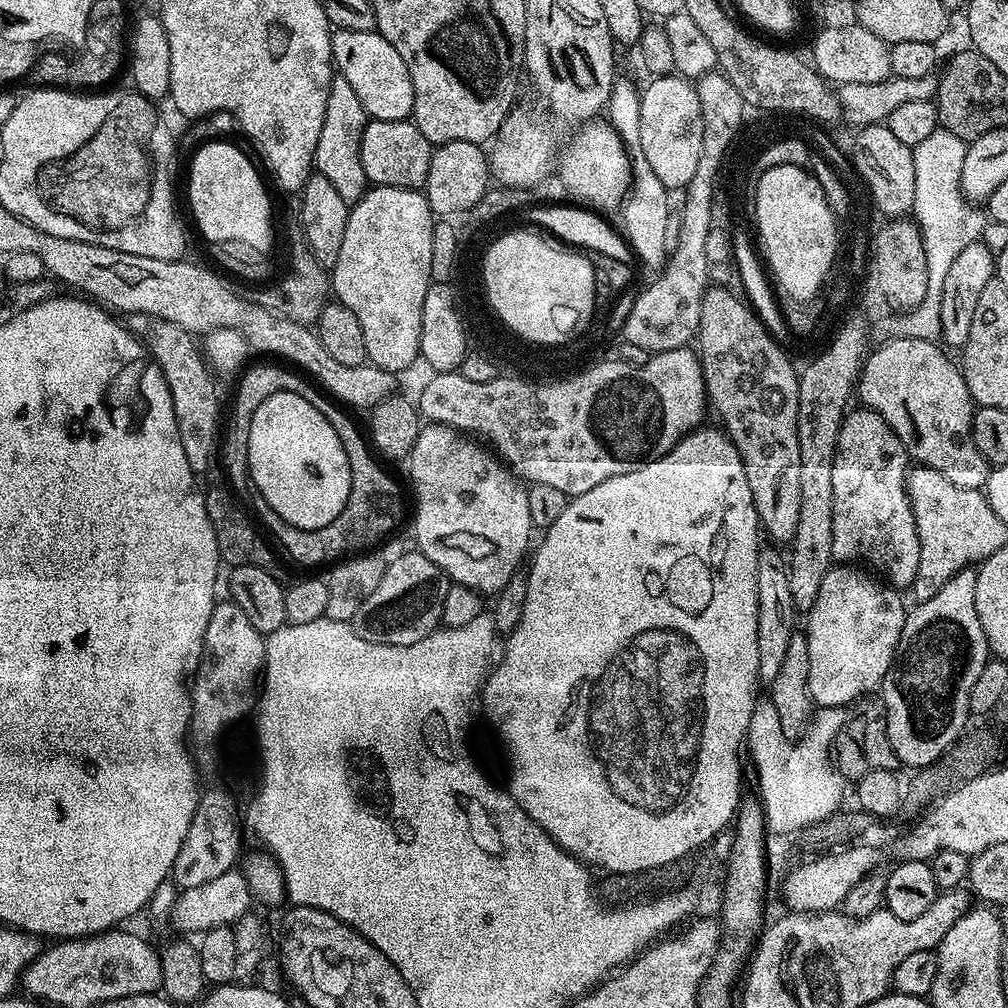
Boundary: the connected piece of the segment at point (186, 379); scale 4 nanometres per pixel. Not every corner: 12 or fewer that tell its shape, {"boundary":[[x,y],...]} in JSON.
{"boundary":[[137,312],[126,327],[162,370],[186,462],[217,459],[222,420],[197,337]]}

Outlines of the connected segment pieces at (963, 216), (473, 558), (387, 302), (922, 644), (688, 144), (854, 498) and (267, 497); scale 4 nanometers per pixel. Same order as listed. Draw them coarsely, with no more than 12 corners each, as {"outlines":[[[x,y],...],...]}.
{"outlines":[[[937,127],[912,148],[911,215],[926,250],[926,298],[893,337],[936,340],[942,286],[986,212],[967,200],[968,144]],[[428,422],[406,459],[419,552],[498,594],[534,529],[527,487]],[[415,188],[348,209],[335,299],[367,359],[420,354],[434,213]],[[975,567],[907,613],[882,683],[911,770],[965,735],[990,659]],[[679,74],[640,94],[642,154],[662,186],[687,189],[702,106]],[[863,406],[834,454],[832,559],[911,589],[910,457]],[[299,392],[254,410],[247,475],[301,533],[334,522],[350,462]]]}

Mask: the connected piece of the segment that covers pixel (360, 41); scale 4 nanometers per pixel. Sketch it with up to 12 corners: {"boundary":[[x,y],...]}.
{"boundary":[[337,28],[332,63],[374,120],[406,120],[414,82],[379,32]]}

